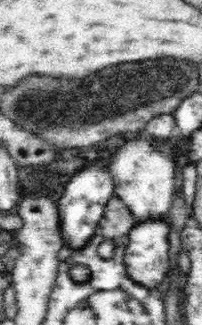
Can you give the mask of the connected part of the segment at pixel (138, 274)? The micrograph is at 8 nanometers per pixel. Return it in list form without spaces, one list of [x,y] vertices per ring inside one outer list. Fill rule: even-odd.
[[[168,219],[165,221],[147,221],[136,224],[126,236],[127,242],[123,250],[122,262],[125,272],[136,285],[145,289],[153,290],[159,288],[161,282],[165,282],[165,277],[170,269],[169,264],[169,233]]]

